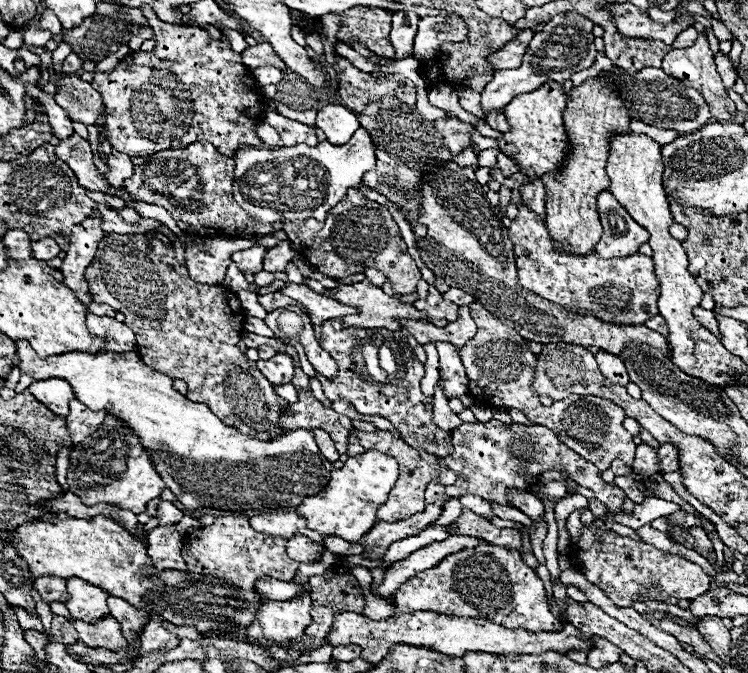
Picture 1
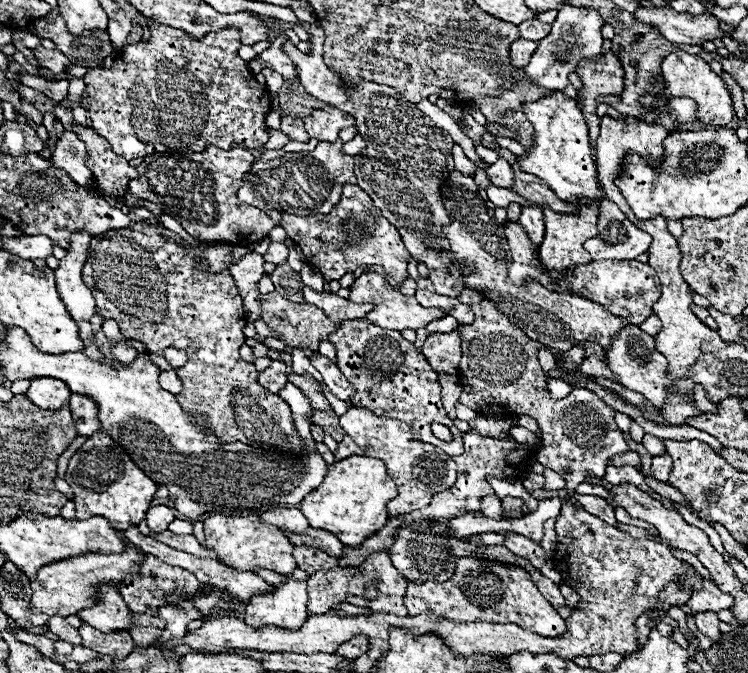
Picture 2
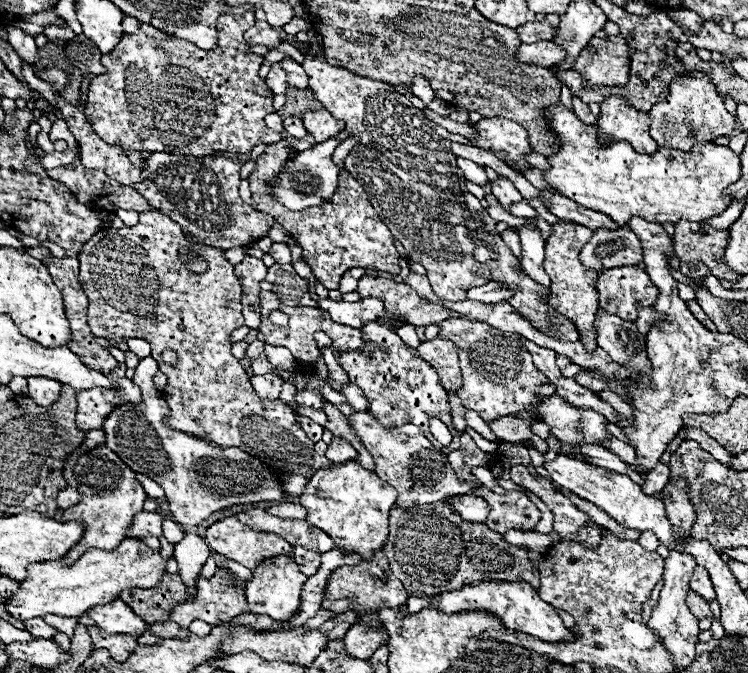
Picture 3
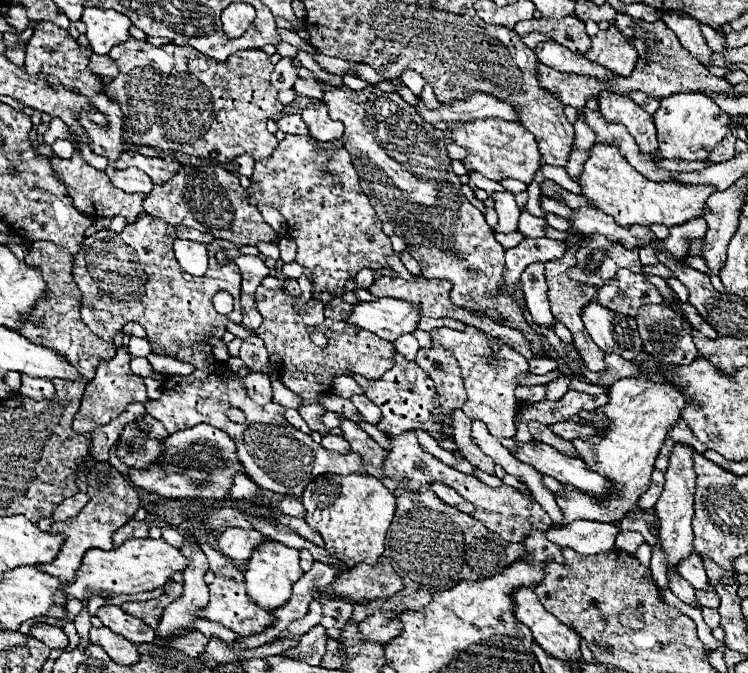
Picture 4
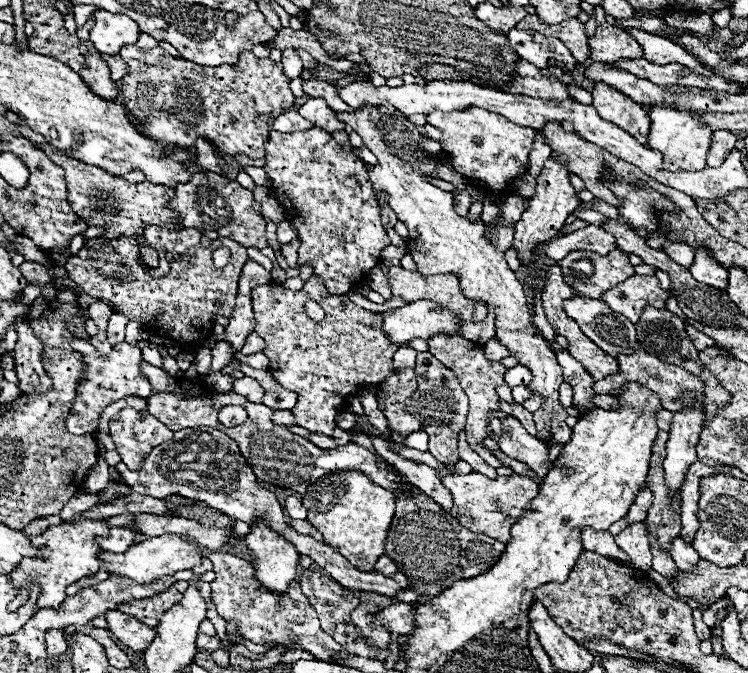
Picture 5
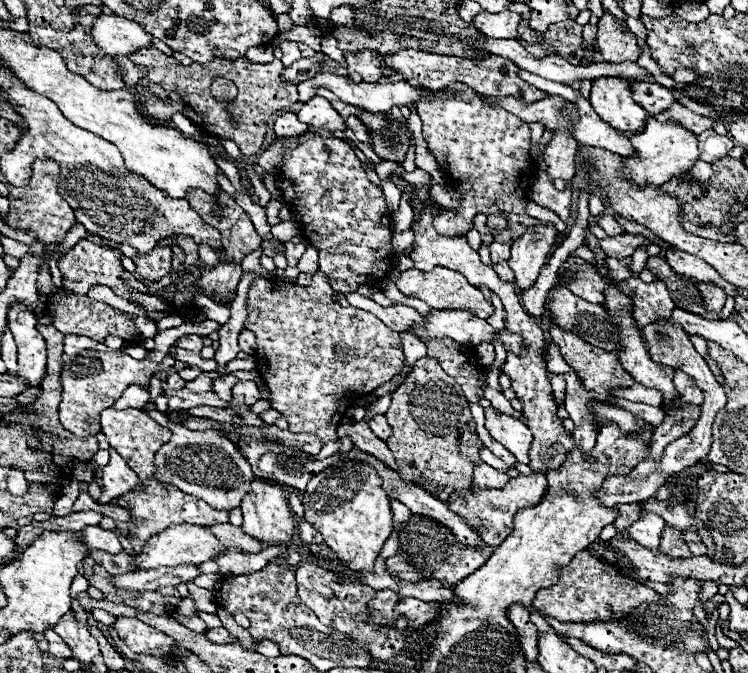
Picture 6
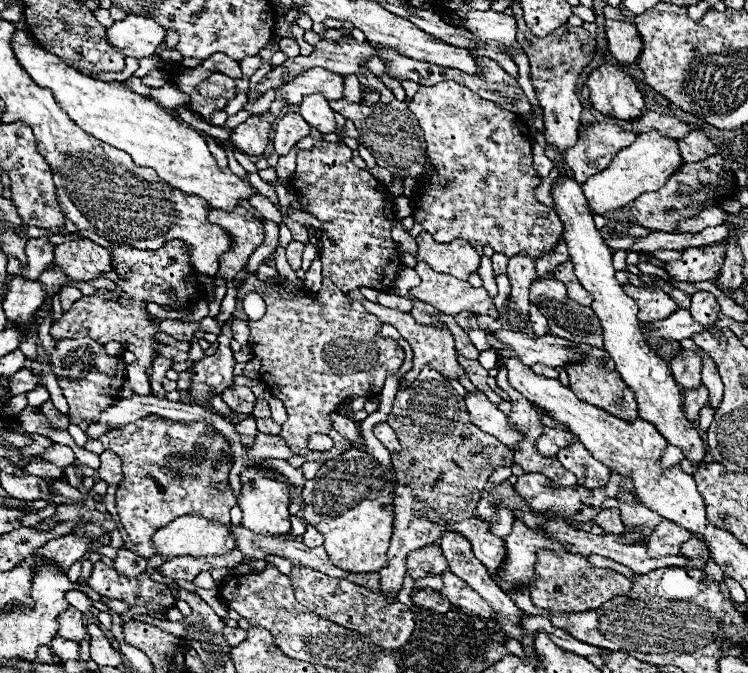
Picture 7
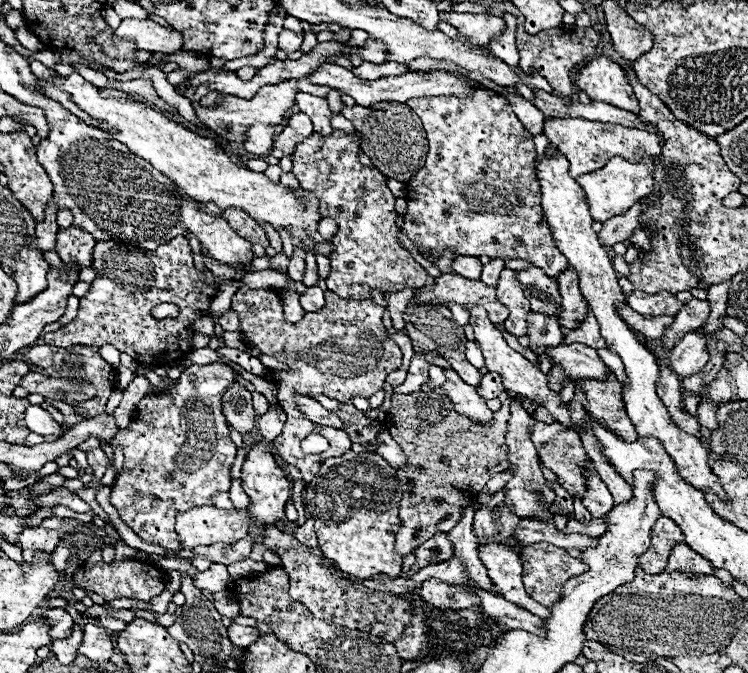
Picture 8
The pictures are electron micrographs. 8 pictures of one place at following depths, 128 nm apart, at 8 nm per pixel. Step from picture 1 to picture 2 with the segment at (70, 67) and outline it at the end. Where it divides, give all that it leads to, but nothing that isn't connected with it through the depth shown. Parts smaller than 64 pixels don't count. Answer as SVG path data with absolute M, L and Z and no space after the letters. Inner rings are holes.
M38 46L38 48L34 48L34 54L36 54L36 58L40 60L40 66L44 66L44 68L48 68L48 70L52 70L54 74L58 74L58 72L64 72L72 62L60 52L60 50L46 50L46 48L42 48L42 46Z

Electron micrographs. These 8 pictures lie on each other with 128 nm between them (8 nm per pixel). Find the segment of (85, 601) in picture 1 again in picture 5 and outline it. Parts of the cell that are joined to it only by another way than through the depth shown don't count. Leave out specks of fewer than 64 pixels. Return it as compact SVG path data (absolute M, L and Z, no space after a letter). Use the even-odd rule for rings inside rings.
M108 610L104 614L106 622L108 622L108 630L128 648L136 650L136 652L144 652L150 646L150 640L154 640L156 630L148 628L146 624L142 624L140 620L126 616L118 610Z

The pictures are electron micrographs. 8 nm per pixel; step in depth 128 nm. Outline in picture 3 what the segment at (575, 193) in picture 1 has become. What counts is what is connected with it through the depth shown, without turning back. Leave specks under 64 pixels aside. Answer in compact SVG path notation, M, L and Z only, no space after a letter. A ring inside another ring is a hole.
M608 36L608 40L592 38L572 64L588 86L624 86L628 84L630 54L622 36ZM558 220L556 224L552 224L550 236L546 240L546 260L544 260L544 270L548 272L548 276L552 280L550 304L554 304L554 308L558 308L558 312L562 312L570 320L574 320L574 324L578 324L580 340L586 342L588 348L596 348L596 330L594 330L594 318L598 312L598 292L594 288L596 272L582 266L582 262L578 260L578 254L592 236L594 236L594 230L590 230L582 224Z

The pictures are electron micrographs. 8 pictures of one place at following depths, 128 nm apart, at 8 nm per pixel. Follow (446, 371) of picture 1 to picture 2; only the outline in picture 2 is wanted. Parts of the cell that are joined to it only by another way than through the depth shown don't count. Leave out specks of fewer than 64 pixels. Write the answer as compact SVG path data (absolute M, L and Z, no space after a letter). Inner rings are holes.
M438 374L438 382L440 382L440 390L442 390L442 402L444 408L448 412L448 416L454 420L454 404L460 400L462 394L462 384L460 378L454 374Z

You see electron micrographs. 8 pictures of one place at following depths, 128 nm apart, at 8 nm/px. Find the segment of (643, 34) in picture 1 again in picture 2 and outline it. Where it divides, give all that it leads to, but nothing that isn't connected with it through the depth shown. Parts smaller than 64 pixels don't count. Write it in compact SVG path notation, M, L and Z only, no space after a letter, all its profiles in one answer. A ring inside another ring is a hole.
M640 6L634 12L634 18L642 24L648 24L648 26L656 28L666 40L670 40L674 44L702 44L706 40L720 40L724 34L730 36L728 32L722 32L718 28L718 20L714 16L708 16L708 14L706 16L694 16L694 14L688 14L688 12L678 14L670 6L668 8L642 8Z

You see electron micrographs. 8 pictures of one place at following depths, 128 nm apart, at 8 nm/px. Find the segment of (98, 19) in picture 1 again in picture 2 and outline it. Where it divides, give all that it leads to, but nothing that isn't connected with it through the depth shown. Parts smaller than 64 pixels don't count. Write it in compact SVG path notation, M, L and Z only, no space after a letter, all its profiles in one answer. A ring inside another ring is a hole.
M54 18L52 24L48 22L34 22L36 36L50 38L56 42L56 48L66 54L72 64L84 66L84 68L98 68L108 56L114 54L110 36L106 30L86 30L82 34L70 34L66 30L66 24L62 18Z

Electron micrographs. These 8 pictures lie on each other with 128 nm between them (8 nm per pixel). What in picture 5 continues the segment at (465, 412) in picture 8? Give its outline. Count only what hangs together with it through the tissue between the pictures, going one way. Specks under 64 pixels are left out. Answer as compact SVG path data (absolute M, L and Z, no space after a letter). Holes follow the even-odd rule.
M512 416L502 420L502 436L498 436L498 442L506 456L528 464L538 476L546 476L554 468L554 462L548 464L546 444L536 436L530 436Z

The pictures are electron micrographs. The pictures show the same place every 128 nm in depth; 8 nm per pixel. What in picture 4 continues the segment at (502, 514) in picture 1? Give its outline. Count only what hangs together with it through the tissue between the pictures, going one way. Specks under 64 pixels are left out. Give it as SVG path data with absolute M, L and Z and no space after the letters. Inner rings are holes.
M434 482L432 484L432 492L434 494L438 494L446 504L450 504L450 506L454 506L454 508L458 508L458 510L462 510L462 512L466 512L466 514L474 514L474 506L472 504L468 504L466 500L462 500L452 488L446 488L444 484L438 484L438 482Z

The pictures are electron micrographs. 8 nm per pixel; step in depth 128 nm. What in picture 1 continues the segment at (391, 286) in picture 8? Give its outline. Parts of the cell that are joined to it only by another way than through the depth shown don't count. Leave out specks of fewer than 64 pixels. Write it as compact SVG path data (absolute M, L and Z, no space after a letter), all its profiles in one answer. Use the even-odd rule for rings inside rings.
M358 188L346 192L346 196L328 212L326 222L284 222L284 232L298 254L328 278L346 278L360 274L366 268L376 268L386 274L396 294L416 292L416 284L422 280L422 274L408 254L406 242L388 208L368 200Z

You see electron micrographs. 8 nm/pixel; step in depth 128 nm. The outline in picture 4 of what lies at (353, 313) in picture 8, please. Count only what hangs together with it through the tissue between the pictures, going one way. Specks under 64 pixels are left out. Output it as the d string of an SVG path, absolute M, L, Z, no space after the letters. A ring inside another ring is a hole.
M260 286L256 290L256 306L258 306L264 322L256 330L256 334L264 340L268 352L282 356L284 364L280 368L280 378L282 378L284 386L304 398L302 406L298 408L300 416L308 422L308 426L314 432L326 434L328 428L322 426L322 422L320 422L320 416L326 410L316 402L316 396L328 394L332 390L332 378L336 374L352 374L354 372L364 378L376 380L390 368L392 356L394 356L394 346L392 346L392 342L378 338L372 332L366 332L362 328L350 328L350 324L346 324L346 316L350 312L352 304L346 304L340 298L326 304L324 322L318 326L306 326L302 322L302 316L294 310L296 302L298 302L298 298L288 298L282 290L268 290L268 288ZM314 330L320 330L328 338L326 348L318 348L316 344L312 344L310 334Z

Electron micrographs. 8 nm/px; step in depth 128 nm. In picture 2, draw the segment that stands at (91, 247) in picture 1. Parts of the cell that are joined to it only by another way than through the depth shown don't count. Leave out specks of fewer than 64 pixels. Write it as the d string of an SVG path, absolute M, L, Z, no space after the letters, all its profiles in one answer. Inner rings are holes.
M74 232L72 238L70 238L70 248L66 252L66 256L60 260L60 266L54 270L56 274L56 286L58 286L58 292L70 312L70 316L76 320L78 328L80 328L80 338L84 340L84 354L94 358L94 360L106 360L100 356L96 344L94 344L94 332L92 332L92 326L90 326L90 318L96 310L96 304L94 304L94 298L92 298L92 292L90 288L82 282L82 268L84 268L84 262L88 258L88 246L90 246L90 240L92 240L92 234L88 232Z

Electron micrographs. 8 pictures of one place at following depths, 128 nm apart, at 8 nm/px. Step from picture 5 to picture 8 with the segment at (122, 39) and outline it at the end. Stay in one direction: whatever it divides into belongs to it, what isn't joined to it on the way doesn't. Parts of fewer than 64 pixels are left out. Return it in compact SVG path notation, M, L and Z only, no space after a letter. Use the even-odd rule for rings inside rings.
M126 18L114 30L114 34L134 42L138 50L148 50L148 52L160 52L162 50L168 54L182 50L182 34L178 30L168 30L168 28L156 24L148 18L144 18L144 20Z

